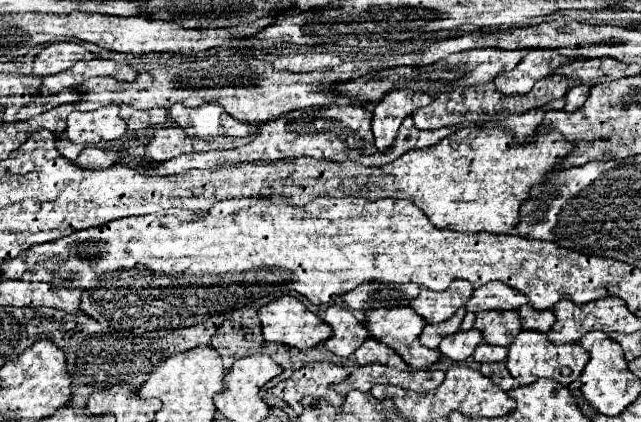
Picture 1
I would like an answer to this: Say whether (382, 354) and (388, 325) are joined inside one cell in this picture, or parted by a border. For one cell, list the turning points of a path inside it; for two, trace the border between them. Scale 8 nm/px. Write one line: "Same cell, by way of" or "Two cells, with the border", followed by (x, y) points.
Two cells, with the border (370, 337), (392, 348), (406, 362), (406, 365), (412, 368), (412, 371)

